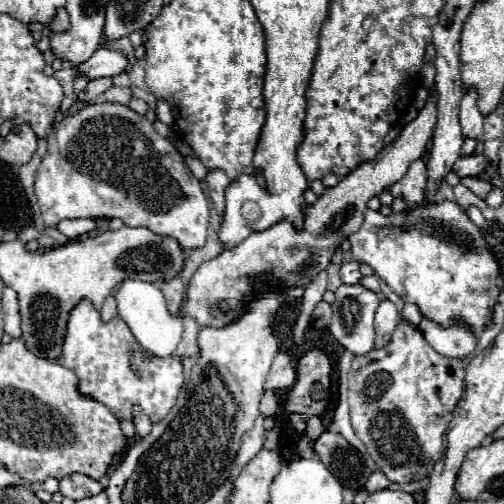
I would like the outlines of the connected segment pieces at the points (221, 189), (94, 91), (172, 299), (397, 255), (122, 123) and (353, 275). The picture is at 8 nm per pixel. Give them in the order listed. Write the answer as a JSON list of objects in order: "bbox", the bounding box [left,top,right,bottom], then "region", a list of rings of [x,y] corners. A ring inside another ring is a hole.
[{"bbox":[205,169,231,215],"region":[[[209,169],[205,181],[207,181],[209,195],[211,195],[211,201],[213,201],[215,209],[217,209],[217,213],[223,215],[223,209],[225,209],[225,189],[231,183],[231,179],[221,169]]]},{"bbox":[85,77,113,99],"region":[[[101,77],[101,79],[91,79],[89,83],[87,83],[87,87],[85,87],[85,93],[93,99],[93,97],[97,97],[97,95],[101,95],[101,93],[105,93],[109,87],[111,87],[113,83],[111,83],[111,79],[109,77]]]},{"bbox":[161,275,185,315],"region":[[[177,275],[177,277],[169,279],[169,281],[163,281],[163,283],[161,283],[161,291],[163,291],[165,299],[167,299],[169,311],[171,311],[173,315],[179,315],[179,305],[181,305],[181,301],[183,301],[183,297],[185,297],[185,285],[183,285],[181,277]]]},{"bbox":[349,203,501,335],"region":[[[421,203],[387,217],[365,209],[365,221],[349,241],[355,259],[373,267],[375,275],[405,303],[415,303],[425,319],[441,327],[459,325],[475,335],[493,323],[501,267],[487,243],[487,233],[457,203]]]},{"bbox":[35,103,209,249],"region":[[[117,103],[87,105],[79,113],[67,115],[59,123],[55,123],[53,129],[49,131],[47,143],[49,143],[47,155],[45,155],[41,167],[39,167],[37,175],[35,175],[35,195],[39,199],[39,207],[41,207],[41,213],[43,213],[43,219],[45,219],[45,227],[55,227],[63,219],[79,219],[79,217],[87,217],[87,219],[115,219],[115,217],[119,217],[127,227],[147,227],[147,229],[151,229],[157,235],[167,235],[167,237],[177,239],[179,245],[181,245],[181,249],[197,249],[197,247],[203,247],[205,245],[207,225],[209,225],[209,205],[207,205],[205,193],[203,193],[199,181],[189,171],[189,167],[185,165],[185,161],[179,155],[179,151],[175,149],[175,145],[169,143],[167,139],[163,139],[153,129],[153,123],[149,123],[143,115],[131,111],[125,105],[117,105]]]},{"bbox":[341,261,361,285],"region":[[[349,261],[341,265],[341,281],[347,285],[355,285],[361,281],[361,273],[359,273],[359,263],[357,261]]]}]

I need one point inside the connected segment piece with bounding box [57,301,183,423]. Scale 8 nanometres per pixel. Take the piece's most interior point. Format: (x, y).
(100, 353)

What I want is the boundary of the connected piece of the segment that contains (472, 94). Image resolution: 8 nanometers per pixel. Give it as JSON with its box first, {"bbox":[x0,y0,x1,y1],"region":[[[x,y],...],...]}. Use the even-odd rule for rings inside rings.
{"bbox":[459,89,483,139],"region":[[[469,89],[463,93],[459,103],[459,123],[463,129],[463,137],[481,139],[483,135],[483,115],[477,107],[477,91]]]}

